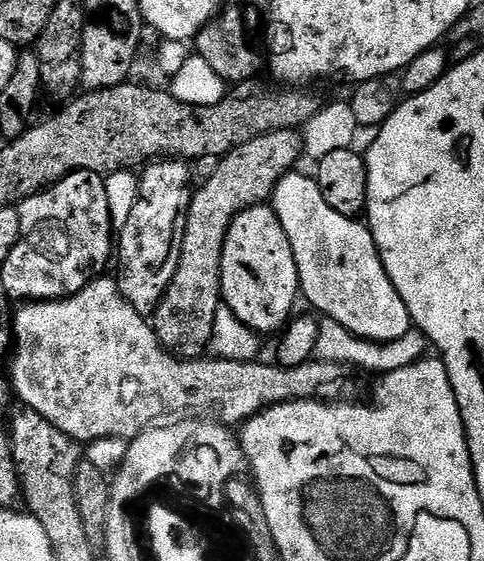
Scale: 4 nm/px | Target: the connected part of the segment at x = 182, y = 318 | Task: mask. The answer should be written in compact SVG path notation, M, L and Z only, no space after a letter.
M284 129L283 131L271 131L267 135L259 135L259 139L251 139L249 143L241 144L239 147L232 149L231 152L225 154L218 160L218 165L215 171L206 179L205 183L201 184L194 190L194 194L191 201L191 207L188 208L187 223L184 227L183 246L180 248L179 267L176 269L175 277L172 283L168 287L168 291L165 293L165 297L157 305L157 309L151 317L151 324L156 332L157 341L174 356L178 356L184 360L196 360L202 356L212 344L214 333L214 321L215 315L221 308L222 295L221 295L221 267L222 267L222 253L225 246L226 233L229 230L230 223L233 222L233 218L237 217L242 211L250 209L255 205L266 204L272 198L275 187L287 174L294 172L298 168L297 160L303 157L303 144L302 134L295 129Z

